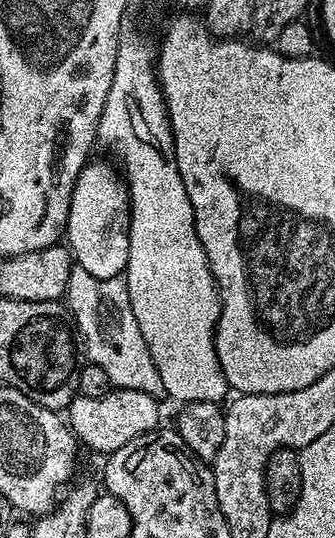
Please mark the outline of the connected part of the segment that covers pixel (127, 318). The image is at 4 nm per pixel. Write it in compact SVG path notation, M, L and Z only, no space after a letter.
M75 265L68 276L64 298L85 355L87 352L89 356L89 363L103 369L115 389L142 391L156 400L167 395L148 344L145 343L136 316L133 315L125 277L100 279Z

